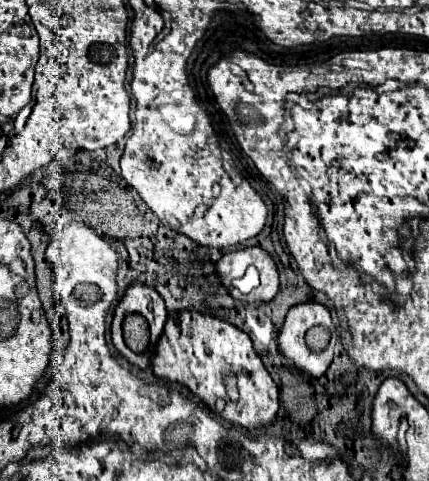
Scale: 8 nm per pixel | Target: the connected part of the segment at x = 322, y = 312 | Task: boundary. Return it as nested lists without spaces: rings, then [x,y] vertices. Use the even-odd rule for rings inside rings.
[[[304,302],[304,304],[296,304],[288,310],[288,316],[284,320],[284,326],[278,334],[278,344],[280,350],[286,358],[290,358],[294,362],[296,368],[308,372],[314,378],[320,378],[334,356],[334,348],[326,348],[322,352],[314,352],[306,346],[304,342],[304,334],[308,328],[316,326],[316,324],[324,324],[330,330],[332,320],[330,320],[330,312],[324,304],[318,302]]]

